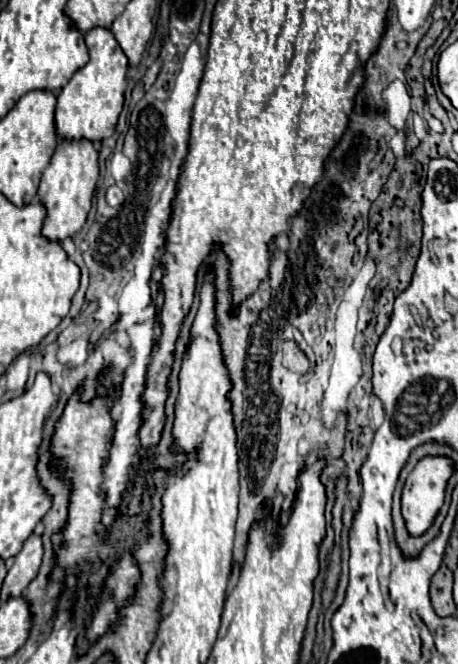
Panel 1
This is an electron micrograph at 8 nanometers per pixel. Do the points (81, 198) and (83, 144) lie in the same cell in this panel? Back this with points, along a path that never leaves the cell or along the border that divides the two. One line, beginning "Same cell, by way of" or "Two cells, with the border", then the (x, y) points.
Same cell, by way of (86, 183)

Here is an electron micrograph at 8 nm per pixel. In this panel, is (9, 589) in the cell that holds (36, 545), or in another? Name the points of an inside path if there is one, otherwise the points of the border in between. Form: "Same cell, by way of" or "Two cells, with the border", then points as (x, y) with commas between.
Same cell, by way of (23, 558)

